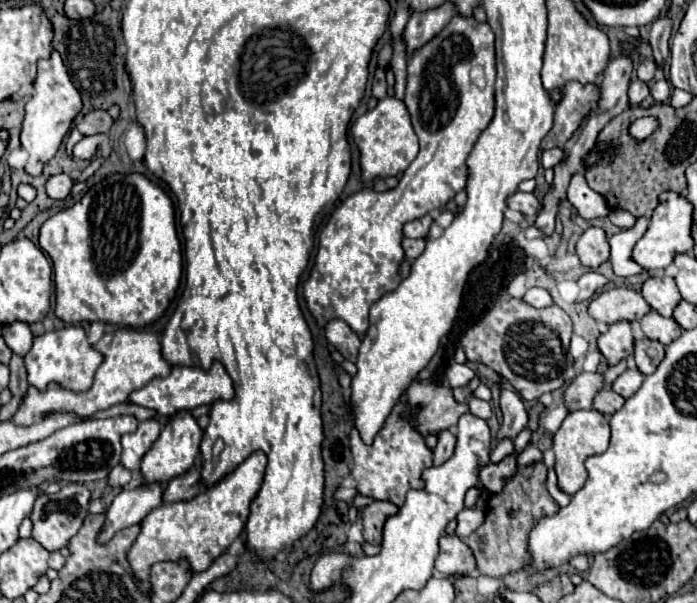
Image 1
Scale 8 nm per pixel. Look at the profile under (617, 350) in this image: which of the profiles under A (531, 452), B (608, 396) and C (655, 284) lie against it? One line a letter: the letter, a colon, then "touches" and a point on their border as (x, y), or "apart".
A: apart
B: apart
C: apart

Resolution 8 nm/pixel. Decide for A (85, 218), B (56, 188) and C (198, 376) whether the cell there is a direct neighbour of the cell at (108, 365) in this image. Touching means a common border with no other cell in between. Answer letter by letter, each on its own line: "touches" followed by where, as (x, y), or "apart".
A: touches (131, 327)
B: apart
C: touches (147, 383)

